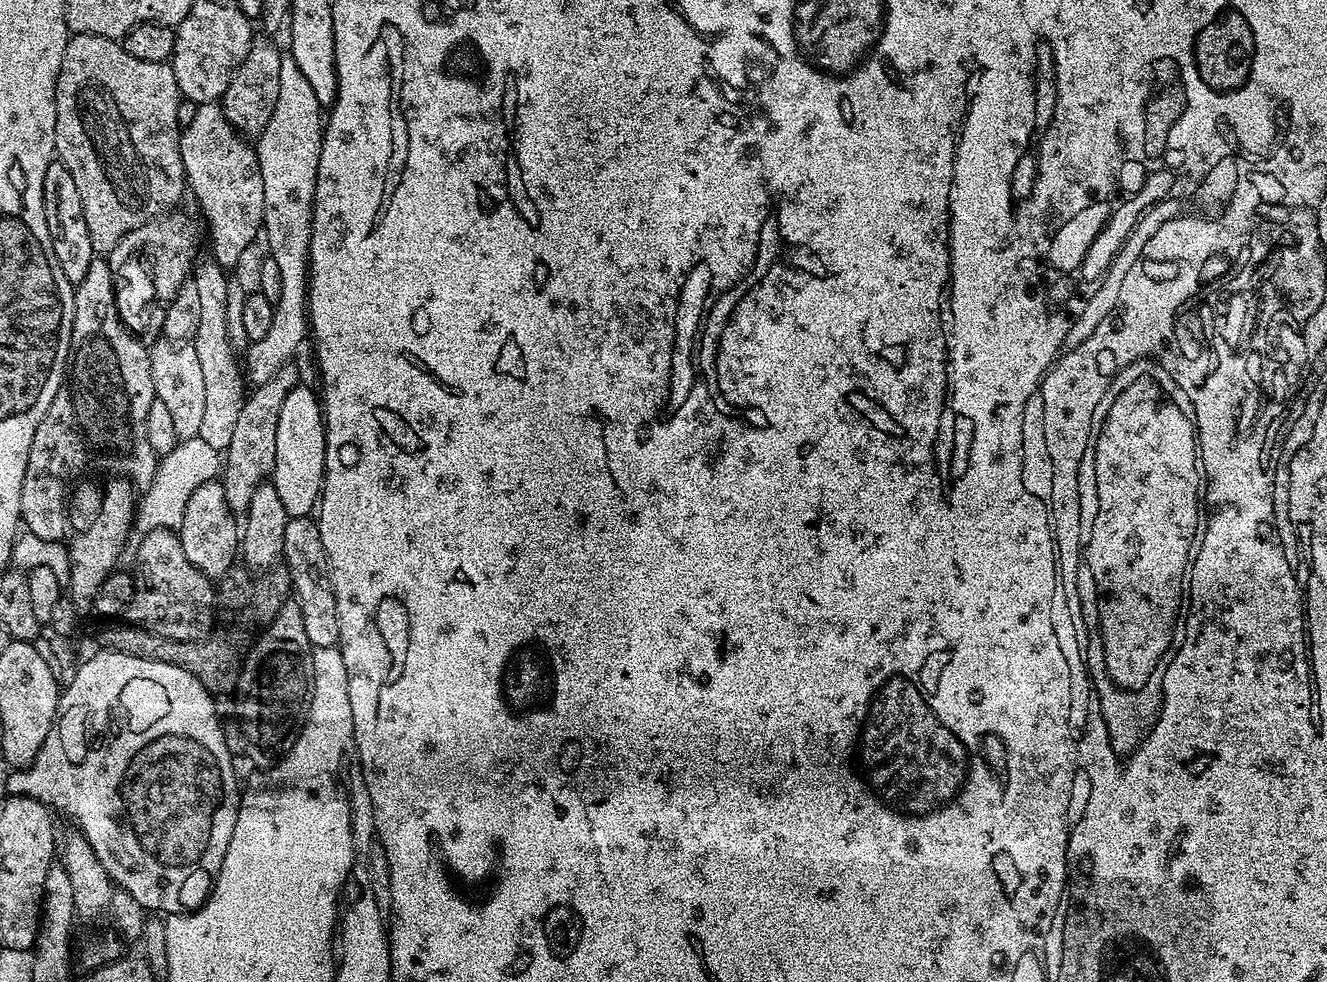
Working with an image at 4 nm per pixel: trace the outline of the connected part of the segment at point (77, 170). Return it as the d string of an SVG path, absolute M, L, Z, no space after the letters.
M81 32L69 39L56 79L55 155L78 185L86 230L90 230L90 242L97 253L111 253L128 233L153 223L186 192L180 153L182 129L178 126L181 99L171 63L142 62L126 51L120 40Z

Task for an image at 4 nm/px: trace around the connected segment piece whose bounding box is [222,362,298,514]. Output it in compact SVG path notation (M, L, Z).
M289 362L270 378L270 382L253 387L244 397L244 405L238 414L234 434L227 451L222 456L222 483L228 509L234 514L247 513L254 490L271 477L276 461L276 443L278 442L278 414L282 414L282 402L286 394L298 383L295 363Z

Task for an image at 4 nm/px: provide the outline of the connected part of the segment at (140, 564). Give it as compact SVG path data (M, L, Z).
M153 528L145 531L144 541L136 548L136 572L132 576L134 594L126 609L126 620L137 628L145 628L162 638L171 640L203 640L217 619L218 592L213 581L202 575L186 558L179 535L170 528Z

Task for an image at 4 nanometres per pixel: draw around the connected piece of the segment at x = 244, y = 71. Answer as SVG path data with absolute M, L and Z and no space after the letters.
M267 38L253 39L242 66L232 76L230 86L224 91L222 107L226 118L245 138L258 138L274 114L274 102L278 102L278 78L282 75L282 52Z

